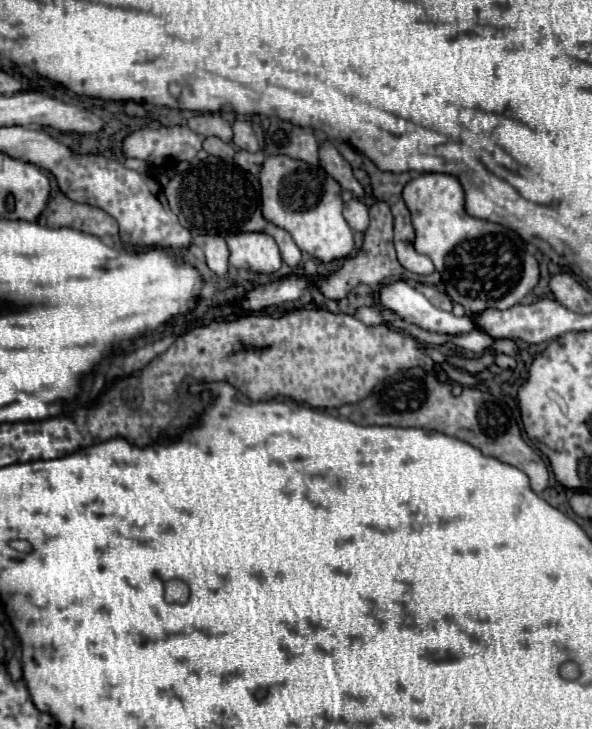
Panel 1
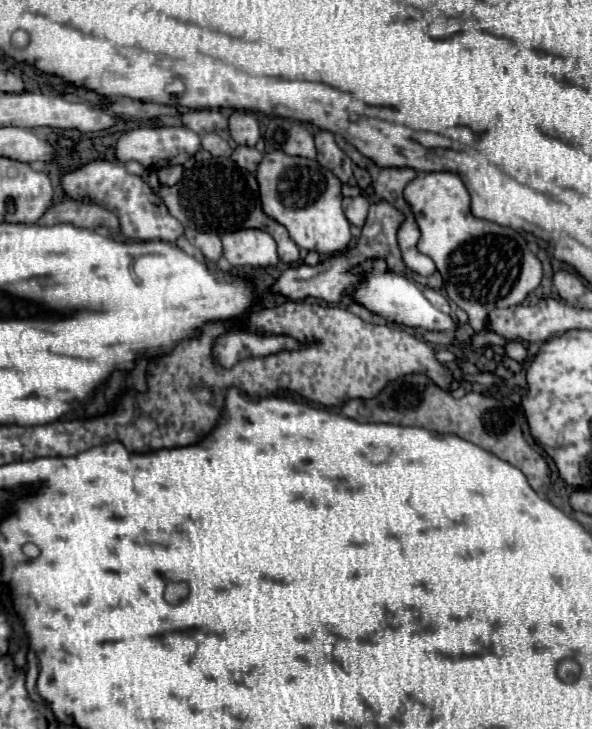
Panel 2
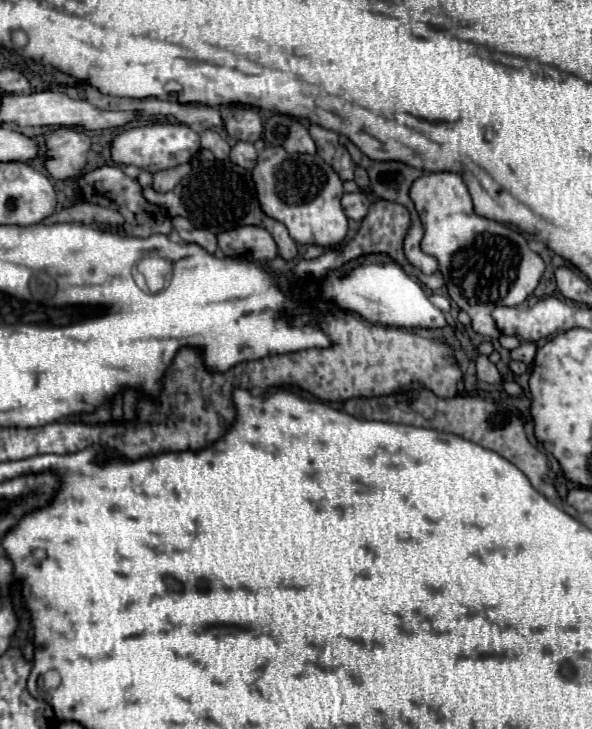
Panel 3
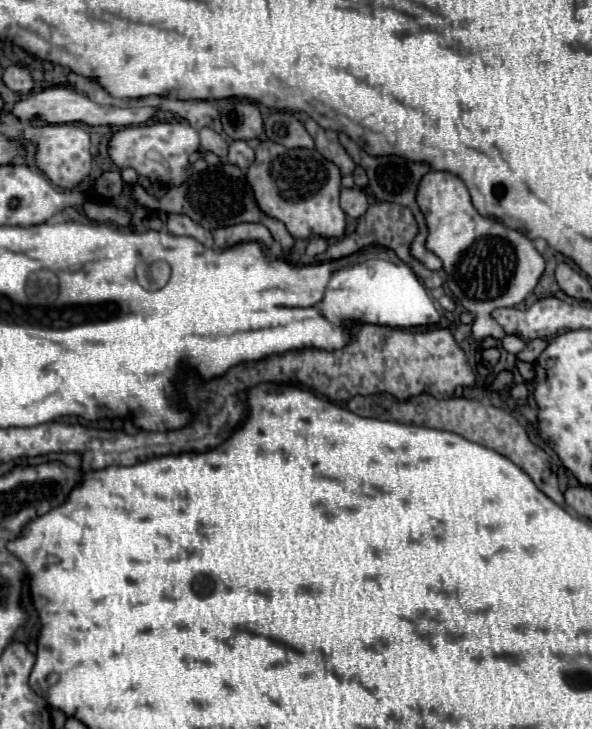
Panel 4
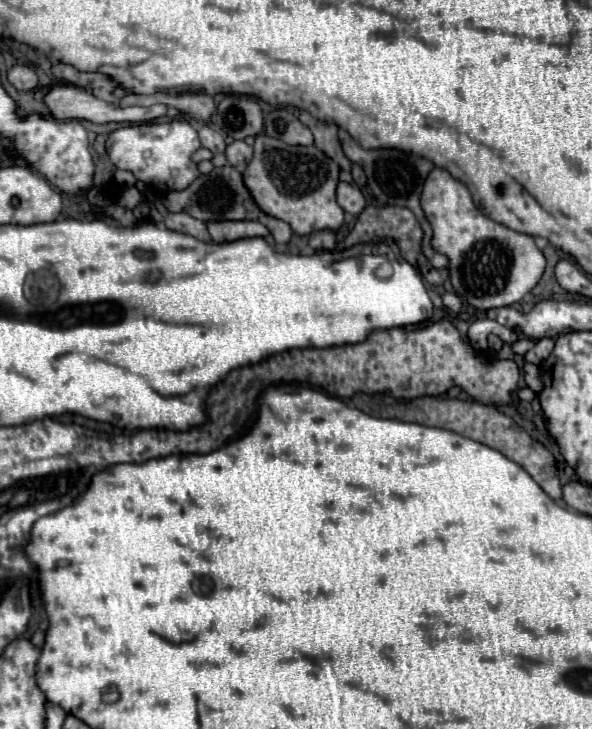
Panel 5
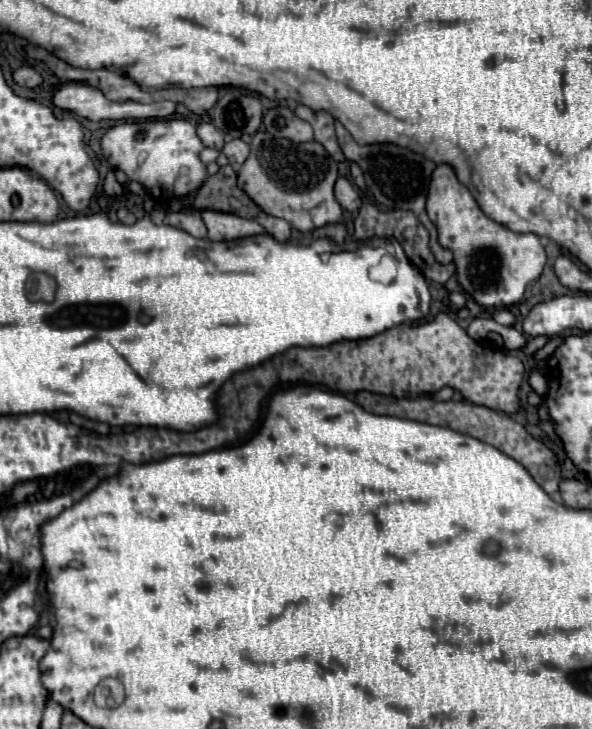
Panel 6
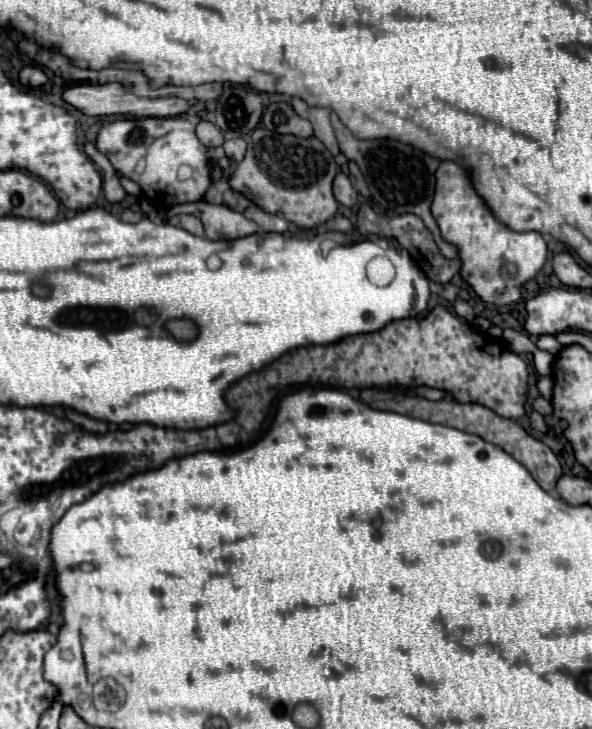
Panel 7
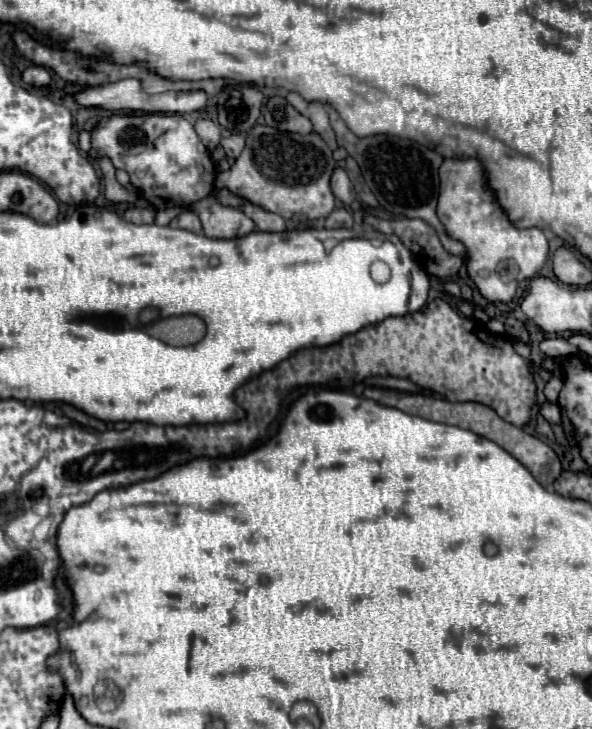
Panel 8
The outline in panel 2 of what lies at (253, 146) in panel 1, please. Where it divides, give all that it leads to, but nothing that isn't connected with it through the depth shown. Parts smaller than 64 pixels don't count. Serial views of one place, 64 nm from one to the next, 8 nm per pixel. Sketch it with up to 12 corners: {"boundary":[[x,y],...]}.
{"boundary":[[244,112],[230,116],[230,136],[238,146],[256,146],[260,128]]}

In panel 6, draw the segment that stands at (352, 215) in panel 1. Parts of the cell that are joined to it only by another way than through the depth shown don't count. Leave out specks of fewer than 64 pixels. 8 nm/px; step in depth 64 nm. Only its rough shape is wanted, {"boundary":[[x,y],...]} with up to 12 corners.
{"boundary":[[346,178],[336,182],[336,200],[348,212],[362,206],[358,188]]}

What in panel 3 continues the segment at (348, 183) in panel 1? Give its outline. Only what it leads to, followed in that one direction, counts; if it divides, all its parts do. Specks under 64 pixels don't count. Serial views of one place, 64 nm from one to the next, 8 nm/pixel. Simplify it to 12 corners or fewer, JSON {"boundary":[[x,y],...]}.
{"boundary":[[312,124],[318,156],[340,180],[354,180],[354,162],[338,134]]}

